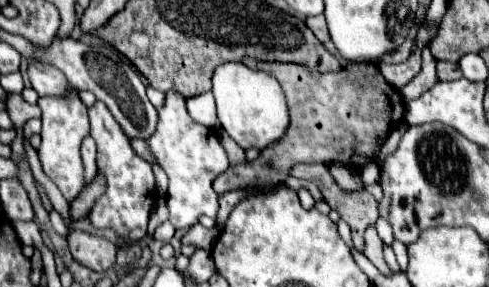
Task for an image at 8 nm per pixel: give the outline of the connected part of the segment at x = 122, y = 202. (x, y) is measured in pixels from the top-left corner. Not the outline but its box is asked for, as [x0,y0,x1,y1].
[89,103,155,243]

